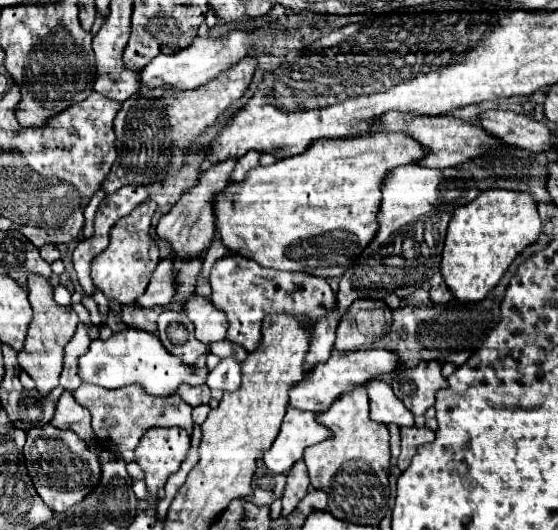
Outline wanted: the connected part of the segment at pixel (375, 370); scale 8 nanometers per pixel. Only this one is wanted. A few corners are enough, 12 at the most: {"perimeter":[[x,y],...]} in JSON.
{"perimeter":[[385,349],[329,357],[289,389],[289,405],[325,411],[341,393],[397,367]]}

